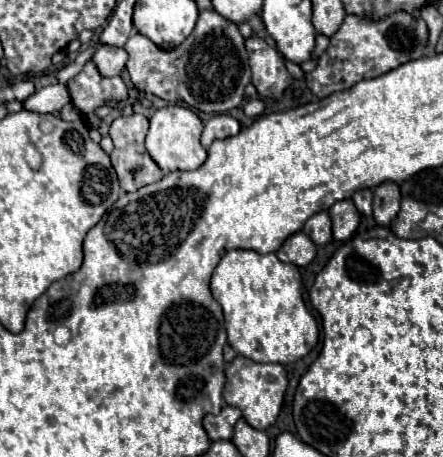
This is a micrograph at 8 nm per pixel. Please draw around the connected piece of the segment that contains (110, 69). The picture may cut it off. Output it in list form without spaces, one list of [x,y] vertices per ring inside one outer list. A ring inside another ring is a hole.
[[[101,45],[93,53],[93,63],[97,65],[97,69],[103,77],[119,75],[125,69],[125,61],[127,61],[127,51],[121,47]]]

